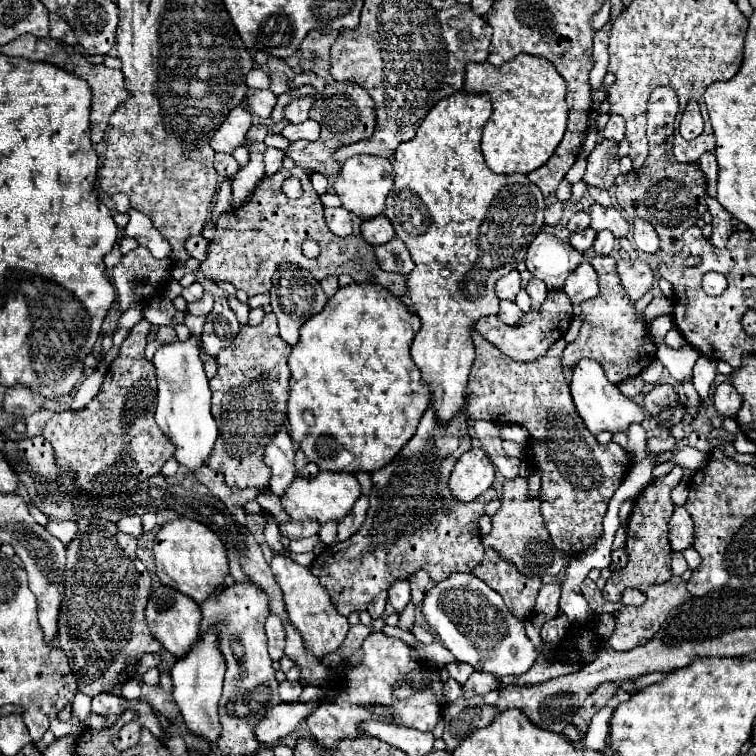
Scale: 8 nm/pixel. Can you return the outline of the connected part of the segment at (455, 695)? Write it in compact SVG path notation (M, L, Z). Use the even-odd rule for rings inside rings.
M449 679L445 683L445 691L443 693L445 693L445 701L447 703L453 703L455 699L459 699L463 695L463 689L461 689L461 685L455 679Z

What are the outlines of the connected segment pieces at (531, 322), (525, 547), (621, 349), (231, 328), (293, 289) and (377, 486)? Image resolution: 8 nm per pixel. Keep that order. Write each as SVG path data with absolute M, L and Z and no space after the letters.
M557 289L557 291L549 291L547 299L539 307L539 311L527 313L517 327L505 327L505 323L501 323L501 320L497 319L497 315L490 315L475 323L475 331L479 335L483 335L491 345L499 347L499 351L507 353L507 357L511 357L515 361L535 361L535 359L543 357L545 351L557 339L561 339L565 335L565 331L569 329L571 317L573 317L571 301L567 299L567 293L563 289Z
M515 477L507 479L501 495L501 509L491 517L493 527L487 535L483 535L485 549L493 549L501 559L507 559L511 565L519 569L519 573L527 577L543 577L543 575L559 575L561 569L569 563L569 555L555 549L549 539L549 531L545 529L543 517L539 513L541 499L527 499L527 479Z
M595 257L591 261L599 275L599 295L581 303L583 307L583 327L579 337L567 345L563 351L561 367L573 369L579 359L597 361L609 381L623 381L639 375L653 359L655 359L655 343L649 333L649 325L645 321L645 313L637 313L635 305L627 299L627 291L623 291L621 279L617 275L617 261L613 257Z
M217 297L215 299L215 307L213 311L207 315L205 327L203 327L203 335L201 335L201 347L209 353L209 355L217 355L221 349L229 347L235 339L235 335L239 333L239 321L235 317L235 313L229 309L227 299L225 297Z
M283 265L279 267L279 271L275 273L275 283L269 291L271 295L271 307L273 307L273 313L277 317L277 323L279 323L279 335L285 339L285 343L289 343L291 347L299 341L299 327L311 319L313 315L321 313L323 307L327 305L327 295L323 293L319 281L307 271L307 269L301 269L301 267L289 267L289 265Z
M429 407L417 427L417 433L399 451L399 455L383 469L371 473L373 491L369 495L367 519L361 525L361 529L347 541L325 547L325 551L317 555L315 563L311 565L311 573L319 577L321 585L327 589L335 609L341 615L349 617L353 611L367 611L373 619L377 619L385 609L387 591L395 579L409 579L415 571L425 569L431 581L439 583L447 579L451 573L471 573L481 563L485 549L481 545L477 521L483 515L485 505L491 499L497 499L497 493L495 489L489 489L485 495L471 503L459 503L451 497L447 489L447 479L457 459L471 449L471 439L467 433L469 419L465 413L459 413L449 425L439 425L441 423L435 419L433 409Z

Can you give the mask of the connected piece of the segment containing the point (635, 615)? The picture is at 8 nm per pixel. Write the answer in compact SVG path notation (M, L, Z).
M671 577L667 583L661 583L661 585L651 585L647 589L647 601L643 607L625 607L619 617L617 617L617 627L613 631L613 635L609 637L607 645L613 647L615 651L629 651L631 647L637 647L637 645L643 645L647 641L653 639L653 635L659 631L659 627L663 625L663 621L667 619L669 611L675 609L677 605L689 601L693 596L687 589L685 589L685 581L681 577Z

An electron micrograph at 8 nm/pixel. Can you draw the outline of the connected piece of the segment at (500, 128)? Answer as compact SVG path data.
M517 55L501 67L493 67L491 63L467 63L463 89L467 93L487 93L491 97L493 115L481 139L481 151L491 171L531 173L547 163L567 127L565 81L547 59Z

